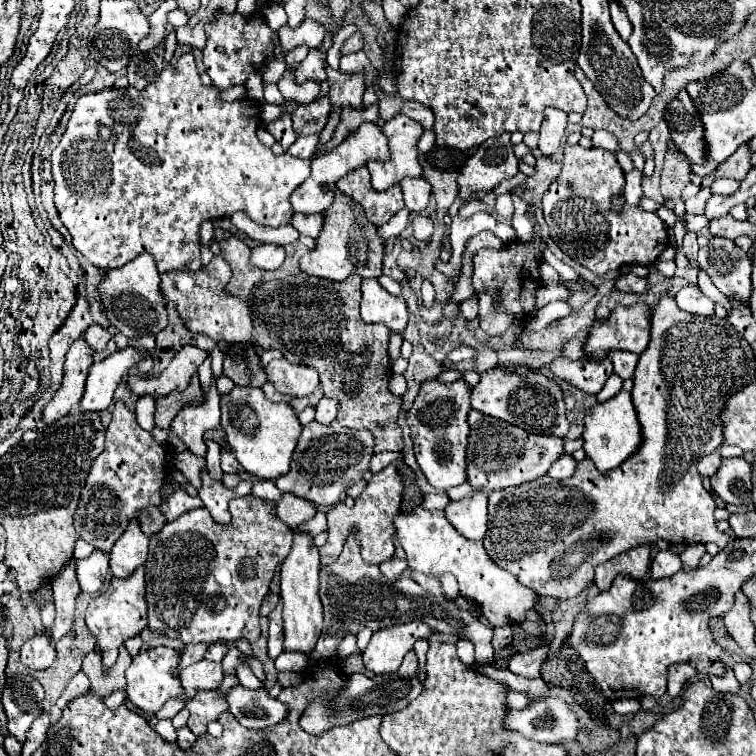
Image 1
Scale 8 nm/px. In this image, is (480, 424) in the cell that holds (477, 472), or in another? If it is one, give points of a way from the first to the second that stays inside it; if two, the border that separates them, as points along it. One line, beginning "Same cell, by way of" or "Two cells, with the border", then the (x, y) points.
Same cell, by way of (489, 448)

